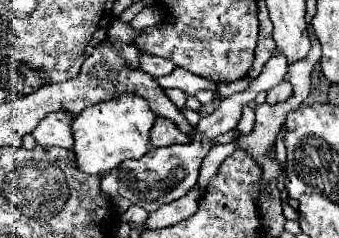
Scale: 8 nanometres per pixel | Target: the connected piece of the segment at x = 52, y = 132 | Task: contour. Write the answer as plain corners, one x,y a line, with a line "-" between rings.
54,111
40,121
32,135
42,147
58,145
64,149
72,149
72,119
74,115
68,115
68,111

